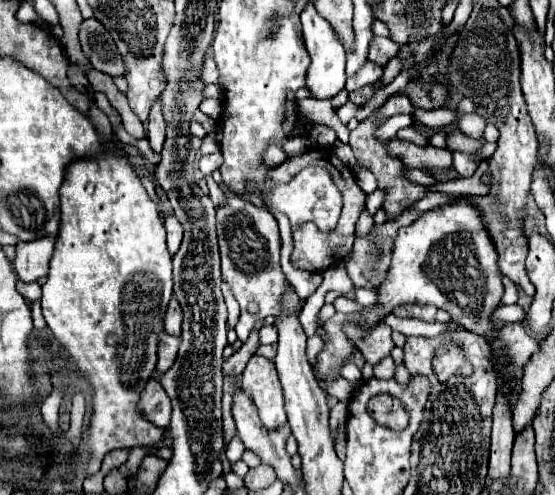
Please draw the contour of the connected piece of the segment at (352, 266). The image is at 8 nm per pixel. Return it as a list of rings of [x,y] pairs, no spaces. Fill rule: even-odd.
[[[427,193],[423,199],[415,201],[413,207],[407,207],[403,209],[397,217],[393,217],[391,221],[385,221],[383,225],[373,225],[373,229],[369,231],[369,235],[365,237],[355,237],[355,245],[353,245],[353,251],[351,251],[351,259],[345,263],[347,267],[347,273],[353,281],[355,287],[365,287],[365,289],[379,289],[381,283],[385,281],[387,277],[387,271],[389,271],[389,263],[391,263],[391,253],[393,253],[393,241],[395,241],[395,235],[401,227],[405,225],[411,225],[421,213],[437,207],[437,205],[443,205],[447,201],[451,201],[455,197],[451,195],[439,195],[439,193]]]

